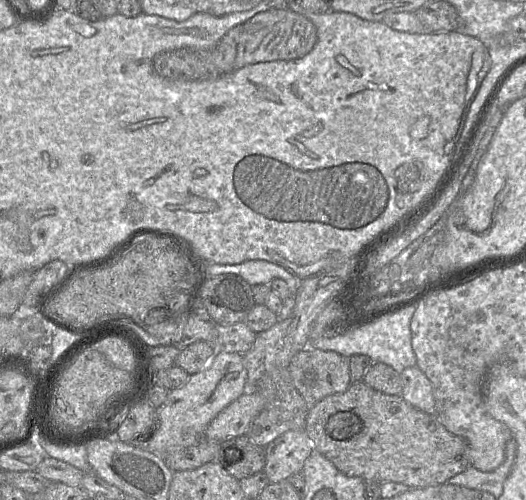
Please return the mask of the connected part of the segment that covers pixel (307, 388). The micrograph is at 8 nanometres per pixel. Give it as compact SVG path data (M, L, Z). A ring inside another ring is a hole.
M306 347L293 356L288 370L296 390L308 405L314 405L329 395L343 393L352 383L349 372L349 357L333 351Z

